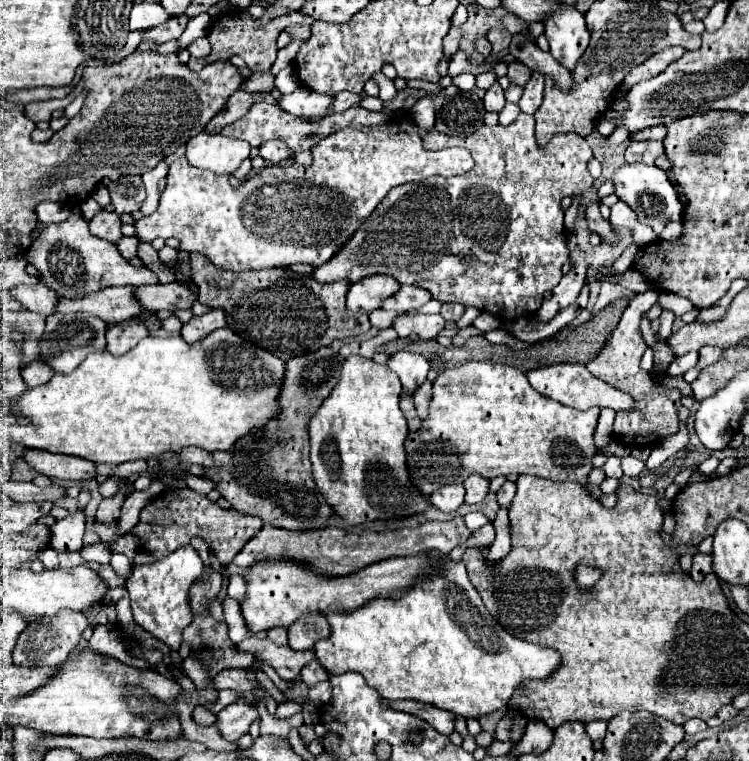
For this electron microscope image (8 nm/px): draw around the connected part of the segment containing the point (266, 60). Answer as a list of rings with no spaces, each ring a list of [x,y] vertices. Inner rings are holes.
[[[232,11],[232,13],[226,13],[222,15],[220,19],[216,19],[212,23],[212,29],[208,33],[208,41],[212,45],[212,53],[208,59],[194,59],[196,65],[208,65],[212,61],[228,61],[232,55],[240,55],[246,65],[250,67],[250,71],[268,71],[272,67],[272,63],[276,61],[276,37],[288,27],[288,25],[296,25],[296,23],[302,23],[302,13],[294,11],[290,15],[284,15],[284,17],[278,17],[274,21],[270,21],[268,25],[256,25],[254,19],[246,13],[246,11]]]

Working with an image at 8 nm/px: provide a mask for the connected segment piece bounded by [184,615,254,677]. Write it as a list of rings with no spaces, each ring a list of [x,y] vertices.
[[[194,615],[190,627],[184,629],[184,639],[192,643],[192,655],[210,667],[210,677],[222,669],[250,669],[254,655],[240,653],[228,639],[226,623],[214,621],[212,615]]]

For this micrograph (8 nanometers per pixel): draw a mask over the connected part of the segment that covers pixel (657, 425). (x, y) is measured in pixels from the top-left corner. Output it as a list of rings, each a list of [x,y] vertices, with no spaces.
[[[654,289],[634,295],[634,299],[626,307],[618,327],[606,339],[606,345],[602,347],[598,357],[586,365],[588,371],[592,375],[596,375],[600,381],[604,381],[624,393],[630,393],[634,399],[636,409],[632,413],[624,413],[624,411],[616,413],[616,421],[614,421],[614,435],[618,435],[626,445],[642,445],[650,437],[654,437],[654,439],[670,437],[670,435],[678,433],[678,425],[680,425],[678,409],[682,407],[682,393],[678,389],[666,389],[666,387],[654,383],[652,375],[648,371],[640,369],[640,357],[648,345],[642,341],[638,325],[640,325],[644,311],[650,311],[650,307],[656,301],[658,301],[658,293]]]

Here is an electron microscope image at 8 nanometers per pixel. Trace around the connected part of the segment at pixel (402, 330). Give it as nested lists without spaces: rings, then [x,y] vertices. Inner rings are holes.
[[[402,315],[396,319],[394,329],[398,337],[408,337],[416,333],[420,339],[436,339],[438,333],[444,329],[442,315]]]

